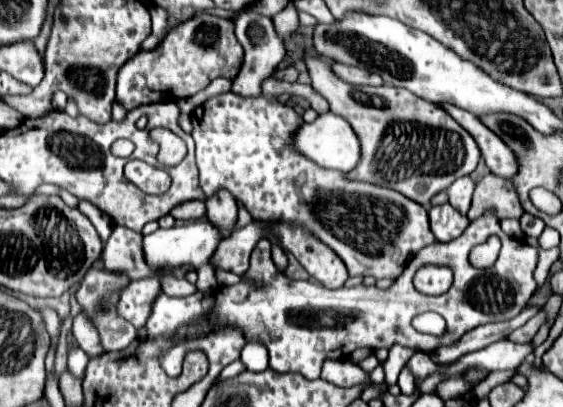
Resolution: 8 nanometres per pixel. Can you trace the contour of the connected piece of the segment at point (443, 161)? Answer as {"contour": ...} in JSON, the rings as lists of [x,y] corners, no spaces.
{"contour":[[[307,56],[305,62],[307,62],[309,74],[311,74],[313,88],[321,96],[327,98],[331,112],[343,116],[351,124],[351,128],[355,130],[355,134],[361,142],[361,160],[359,160],[359,166],[355,166],[355,170],[351,170],[347,174],[349,180],[369,182],[369,184],[391,188],[391,190],[401,192],[403,196],[427,206],[429,200],[437,192],[449,188],[451,182],[455,182],[461,176],[471,174],[477,168],[481,154],[479,154],[475,140],[467,134],[467,130],[463,130],[437,104],[423,102],[421,98],[415,98],[415,94],[411,94],[407,90],[393,88],[393,86],[351,86],[351,84],[335,78],[327,60]]]}

